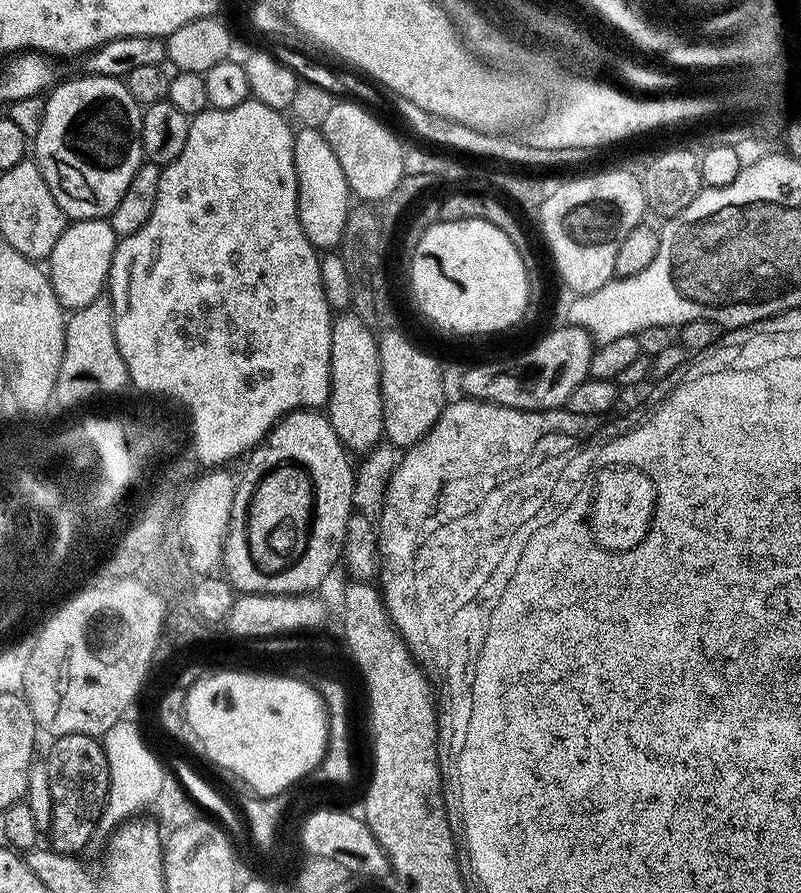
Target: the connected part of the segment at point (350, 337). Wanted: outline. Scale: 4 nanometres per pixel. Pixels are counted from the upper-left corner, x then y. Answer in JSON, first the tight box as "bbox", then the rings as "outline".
{"bbox":[326,310,382,454],"outline":[[[354,310],[341,311],[332,321],[330,334],[330,394],[326,415],[334,426],[334,434],[338,434],[349,451],[365,454],[381,441],[382,406],[377,335]]]}

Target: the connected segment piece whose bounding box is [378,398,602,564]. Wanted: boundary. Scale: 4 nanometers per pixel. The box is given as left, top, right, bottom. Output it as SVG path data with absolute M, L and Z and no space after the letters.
M459 398L448 402L433 428L418 443L408 448L401 455L397 468L393 471L385 490L384 505L386 514L380 514L379 520L379 554L386 554L388 562L406 562L412 554L416 532L420 522L426 522L436 508L439 496L451 485L464 480L482 480L489 476L506 476L515 474L537 455L536 452L547 440L555 436L565 440L580 442L593 430L601 430L602 420L599 416L574 414L564 408L551 408L548 412L527 412L521 408L511 408L501 404L491 404L485 400Z

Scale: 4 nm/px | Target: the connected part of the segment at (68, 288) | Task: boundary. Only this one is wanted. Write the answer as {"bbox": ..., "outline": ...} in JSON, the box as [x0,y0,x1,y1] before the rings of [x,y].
{"bbox":[46,219,118,310],"outline":[[[107,219],[78,220],[65,227],[62,238],[58,238],[46,261],[48,279],[52,281],[52,289],[61,308],[75,310],[89,306],[90,302],[102,295],[117,243],[118,237]]]}

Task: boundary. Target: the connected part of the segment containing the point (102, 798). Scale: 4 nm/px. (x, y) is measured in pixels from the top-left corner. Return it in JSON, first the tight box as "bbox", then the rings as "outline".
{"bbox":[46,734,109,856],"outline":[[[86,734],[57,736],[51,743],[52,749],[49,750],[48,757],[46,757],[46,763],[52,777],[52,801],[54,802],[50,848],[51,851],[60,852],[64,856],[74,856],[83,853],[83,848],[92,844],[91,835],[94,834],[94,828],[103,813],[104,804],[107,802],[109,780],[106,754],[101,741],[97,737]]]}

